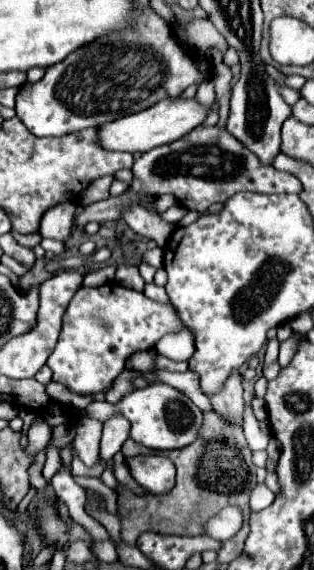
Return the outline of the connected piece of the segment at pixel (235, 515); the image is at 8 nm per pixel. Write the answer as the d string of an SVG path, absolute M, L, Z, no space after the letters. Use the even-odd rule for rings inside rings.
M223 508L209 526L205 526L205 534L215 540L225 540L231 538L237 528L241 528L241 512L237 512L237 508Z

